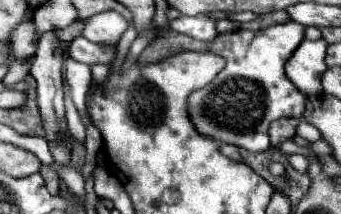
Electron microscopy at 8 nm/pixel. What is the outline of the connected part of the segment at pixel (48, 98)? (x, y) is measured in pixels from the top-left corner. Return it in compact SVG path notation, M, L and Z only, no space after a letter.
M56 30L42 34L38 42L38 52L32 60L30 74L38 82L38 106L40 106L40 114L42 114L44 128L46 128L46 140L50 142L50 152L58 164L68 164L70 160L68 150L60 142L60 130L66 128L66 116L64 116L64 100L62 100L62 48L60 48L60 40L56 34L58 34Z

